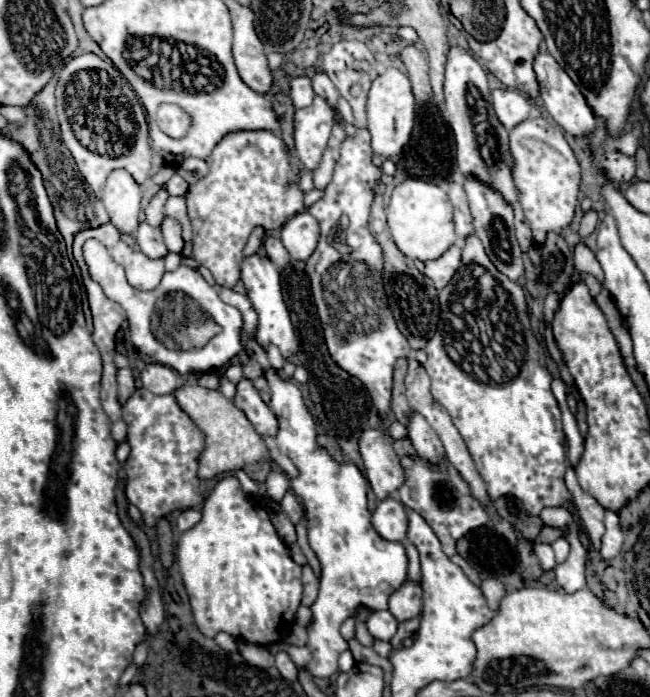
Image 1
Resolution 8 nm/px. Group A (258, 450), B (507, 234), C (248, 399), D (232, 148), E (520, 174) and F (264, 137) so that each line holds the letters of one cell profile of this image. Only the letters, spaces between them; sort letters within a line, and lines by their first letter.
A
B
C
D F
E

